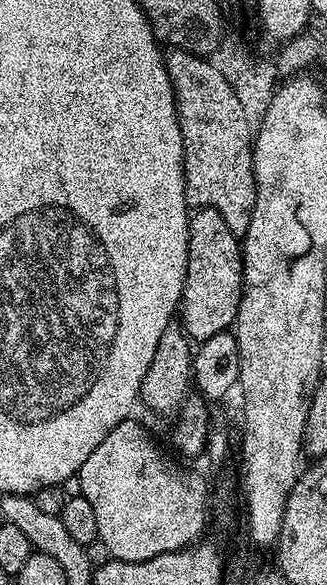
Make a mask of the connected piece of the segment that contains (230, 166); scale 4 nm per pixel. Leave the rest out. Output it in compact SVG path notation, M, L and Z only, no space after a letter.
M176 49L166 50L164 57L185 146L186 204L193 209L215 209L227 221L231 233L244 237L247 225L251 225L257 196L257 182L253 180L255 131L252 126L249 128L251 115L240 104L235 87L208 58Z

